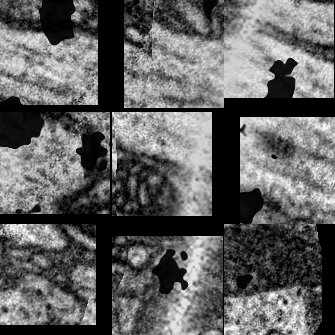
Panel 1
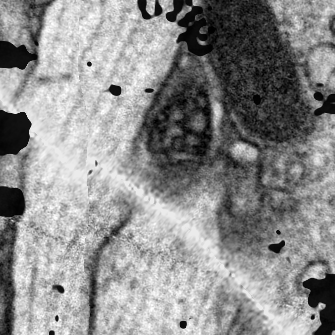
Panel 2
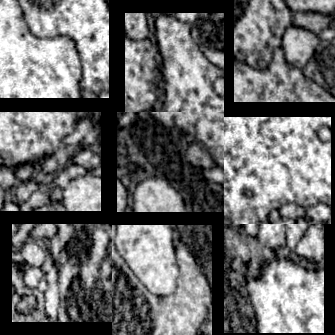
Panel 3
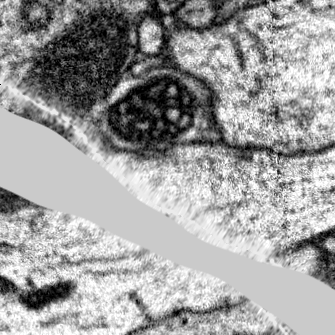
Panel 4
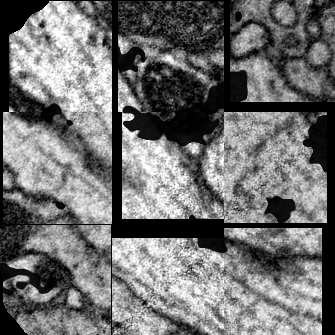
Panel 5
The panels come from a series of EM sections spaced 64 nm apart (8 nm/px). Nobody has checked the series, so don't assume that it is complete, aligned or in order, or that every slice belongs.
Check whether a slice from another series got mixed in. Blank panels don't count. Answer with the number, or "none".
3

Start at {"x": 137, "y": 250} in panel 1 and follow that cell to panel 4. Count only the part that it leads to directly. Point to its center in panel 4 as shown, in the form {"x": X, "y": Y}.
{"x": 151, "y": 31}

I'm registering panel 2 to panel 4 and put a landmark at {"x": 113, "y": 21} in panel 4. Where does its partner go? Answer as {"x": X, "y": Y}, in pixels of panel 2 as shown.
{"x": 280, "y": 131}

